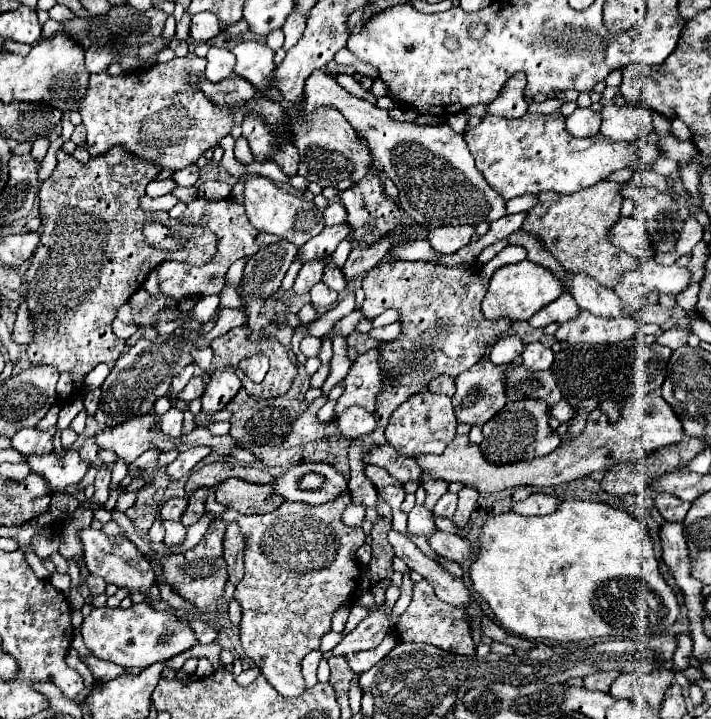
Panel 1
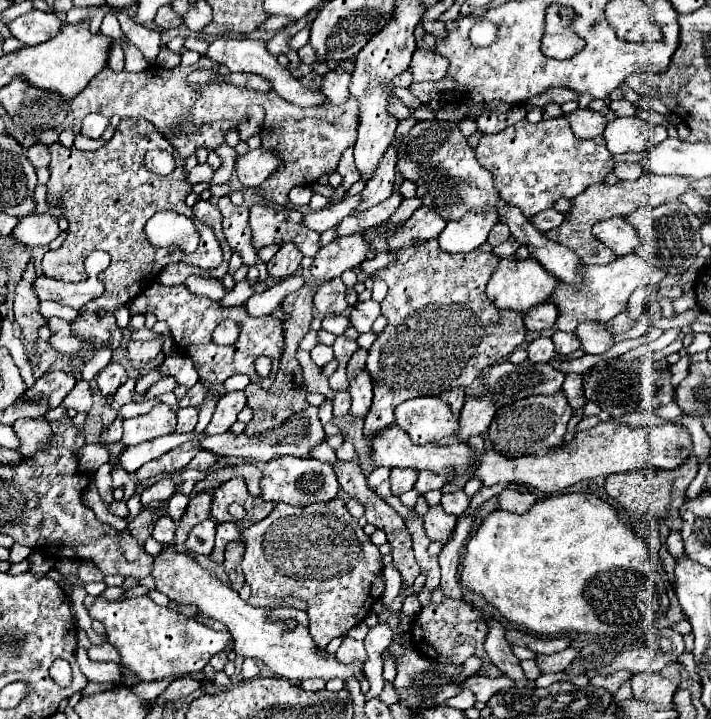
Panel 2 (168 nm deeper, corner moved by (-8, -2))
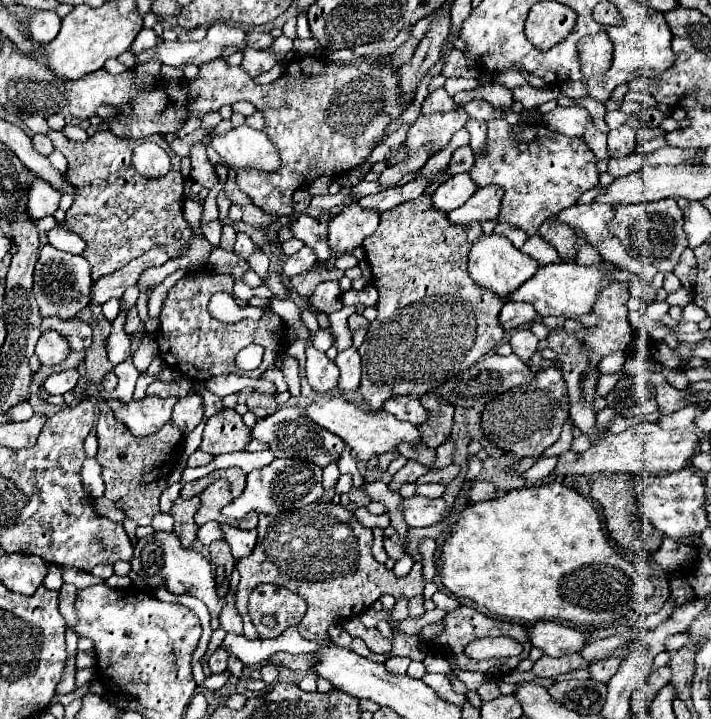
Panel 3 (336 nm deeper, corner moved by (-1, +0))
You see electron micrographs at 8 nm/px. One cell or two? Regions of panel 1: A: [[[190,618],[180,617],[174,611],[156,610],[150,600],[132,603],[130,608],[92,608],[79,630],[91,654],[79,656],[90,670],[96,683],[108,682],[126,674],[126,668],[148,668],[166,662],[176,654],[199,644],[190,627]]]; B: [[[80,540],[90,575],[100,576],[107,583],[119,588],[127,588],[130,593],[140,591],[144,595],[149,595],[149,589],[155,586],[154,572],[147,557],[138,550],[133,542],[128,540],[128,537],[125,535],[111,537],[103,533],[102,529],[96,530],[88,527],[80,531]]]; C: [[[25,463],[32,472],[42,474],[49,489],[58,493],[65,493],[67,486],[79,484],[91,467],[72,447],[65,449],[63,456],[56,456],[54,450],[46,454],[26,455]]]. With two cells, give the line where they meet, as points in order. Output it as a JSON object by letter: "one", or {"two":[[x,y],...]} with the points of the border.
{"A":{"two":[[91,653],[102,659],[113,661],[124,669]]},"B":"one","C":"one"}

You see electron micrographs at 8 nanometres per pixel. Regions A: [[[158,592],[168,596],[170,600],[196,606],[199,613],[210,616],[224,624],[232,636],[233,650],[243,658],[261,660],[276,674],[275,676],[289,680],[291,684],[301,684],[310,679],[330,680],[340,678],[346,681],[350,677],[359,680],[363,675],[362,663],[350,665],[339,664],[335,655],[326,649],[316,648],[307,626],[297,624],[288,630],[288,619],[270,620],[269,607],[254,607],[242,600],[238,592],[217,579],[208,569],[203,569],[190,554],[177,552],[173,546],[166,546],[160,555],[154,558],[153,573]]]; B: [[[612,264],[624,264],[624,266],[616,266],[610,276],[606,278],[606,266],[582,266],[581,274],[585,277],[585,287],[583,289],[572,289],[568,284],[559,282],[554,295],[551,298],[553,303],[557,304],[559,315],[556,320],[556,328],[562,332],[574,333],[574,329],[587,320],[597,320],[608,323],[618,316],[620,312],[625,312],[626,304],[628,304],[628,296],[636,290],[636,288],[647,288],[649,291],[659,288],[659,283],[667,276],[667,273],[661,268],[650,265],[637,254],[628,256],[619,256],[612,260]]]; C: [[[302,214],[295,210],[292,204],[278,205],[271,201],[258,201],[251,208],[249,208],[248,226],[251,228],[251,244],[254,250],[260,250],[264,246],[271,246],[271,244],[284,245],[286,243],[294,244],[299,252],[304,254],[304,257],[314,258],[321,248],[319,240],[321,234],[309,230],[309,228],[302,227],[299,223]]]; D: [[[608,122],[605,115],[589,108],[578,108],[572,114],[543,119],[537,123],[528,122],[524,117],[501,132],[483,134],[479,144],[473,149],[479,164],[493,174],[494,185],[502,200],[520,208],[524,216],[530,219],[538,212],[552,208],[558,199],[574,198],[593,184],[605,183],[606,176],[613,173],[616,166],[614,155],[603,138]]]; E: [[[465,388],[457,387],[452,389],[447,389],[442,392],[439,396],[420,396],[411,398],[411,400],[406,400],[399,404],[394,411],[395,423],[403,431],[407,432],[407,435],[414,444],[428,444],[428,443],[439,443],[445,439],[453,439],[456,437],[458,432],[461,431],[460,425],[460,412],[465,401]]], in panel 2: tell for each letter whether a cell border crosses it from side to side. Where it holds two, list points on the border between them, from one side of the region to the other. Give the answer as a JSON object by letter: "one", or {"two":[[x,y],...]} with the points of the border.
{"A":"one","B":"one","C":"one","D":{"two":[[567,115],[566,119],[569,128],[581,139],[597,135],[602,136]]},"E":{"two":[[438,397],[449,406],[458,415]]}}

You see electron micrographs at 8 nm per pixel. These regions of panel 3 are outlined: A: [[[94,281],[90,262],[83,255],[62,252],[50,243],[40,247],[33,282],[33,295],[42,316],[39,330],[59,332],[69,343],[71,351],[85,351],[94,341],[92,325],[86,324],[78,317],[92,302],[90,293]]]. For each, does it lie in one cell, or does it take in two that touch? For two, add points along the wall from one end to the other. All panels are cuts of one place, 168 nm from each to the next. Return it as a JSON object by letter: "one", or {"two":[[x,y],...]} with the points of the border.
{"A":{"two":[[77,317],[69,320],[61,320],[54,316],[42,318]]}}

